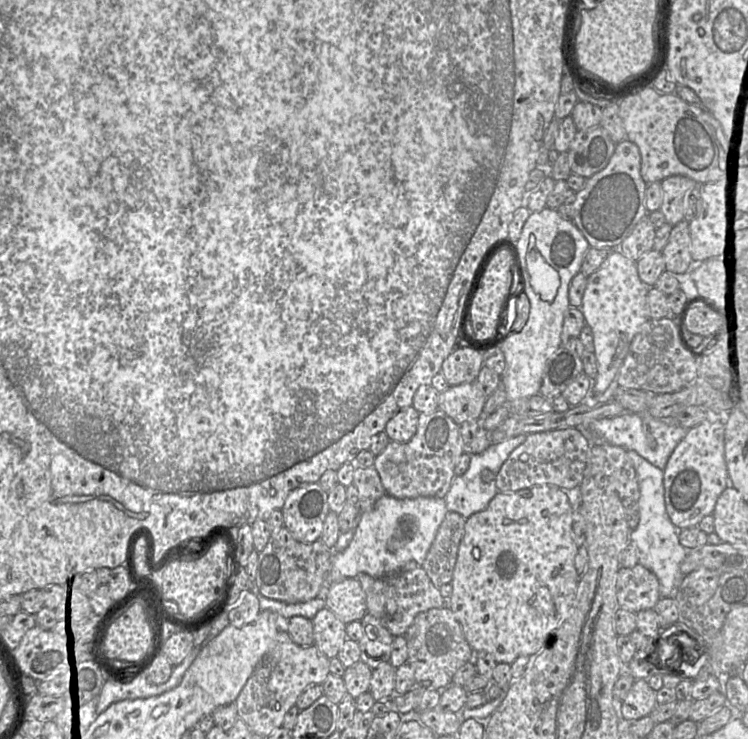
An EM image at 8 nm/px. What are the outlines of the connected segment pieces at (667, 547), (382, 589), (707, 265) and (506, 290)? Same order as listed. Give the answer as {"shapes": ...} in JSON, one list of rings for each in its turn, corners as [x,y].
{"shapes":[[[[627,450],[636,470],[639,484],[639,522],[630,533],[630,543],[636,549],[638,563],[650,570],[659,581],[661,598],[674,597],[683,577],[680,564],[688,554],[679,542],[679,532],[669,520],[664,498],[663,471],[648,462],[636,451]]],[[[422,566],[383,578],[367,574],[360,574],[356,578],[366,595],[367,613],[380,620],[394,637],[403,636],[421,612],[447,605],[439,587],[432,583]]],[[[711,258],[703,261],[691,275],[697,294],[715,307],[727,306],[732,286],[732,270],[728,262]]],[[[509,243],[501,244],[487,259],[479,274],[468,302],[463,331],[477,338],[492,336],[497,331],[511,295],[519,284],[520,275],[520,262],[515,246]]]]}

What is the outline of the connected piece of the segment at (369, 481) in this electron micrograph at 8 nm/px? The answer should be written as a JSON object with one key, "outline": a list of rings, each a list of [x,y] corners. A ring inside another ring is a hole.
{"outline":[[[373,467],[356,468],[352,485],[358,491],[359,507],[362,513],[371,511],[375,503],[386,495],[379,474]]]}

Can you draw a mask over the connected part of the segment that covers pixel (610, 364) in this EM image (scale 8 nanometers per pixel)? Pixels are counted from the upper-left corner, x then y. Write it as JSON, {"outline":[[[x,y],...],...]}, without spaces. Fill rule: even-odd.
{"outline":[[[617,249],[610,250],[601,266],[587,277],[580,310],[586,326],[593,333],[593,353],[597,360],[594,395],[603,394],[616,379],[631,341],[641,326],[649,320],[646,300],[649,288],[640,280],[635,262]]]}

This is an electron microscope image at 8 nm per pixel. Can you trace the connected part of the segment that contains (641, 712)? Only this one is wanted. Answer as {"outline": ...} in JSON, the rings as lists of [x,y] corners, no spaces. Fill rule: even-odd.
{"outline":[[[637,679],[625,698],[618,703],[619,714],[623,721],[650,716],[656,707],[657,691],[647,683],[647,679]]]}

